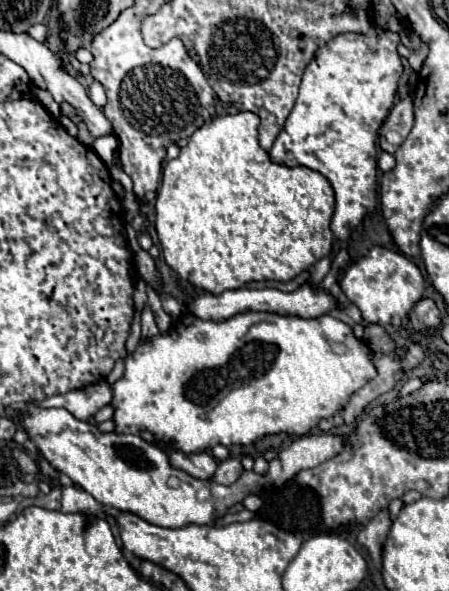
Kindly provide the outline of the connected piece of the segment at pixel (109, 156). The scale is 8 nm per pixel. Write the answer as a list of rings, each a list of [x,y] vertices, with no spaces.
[[[100,136],[100,138],[94,140],[92,148],[94,148],[96,154],[104,160],[106,166],[112,166],[112,162],[114,162],[114,152],[116,152],[116,148],[118,148],[118,140],[116,140],[114,136]]]

